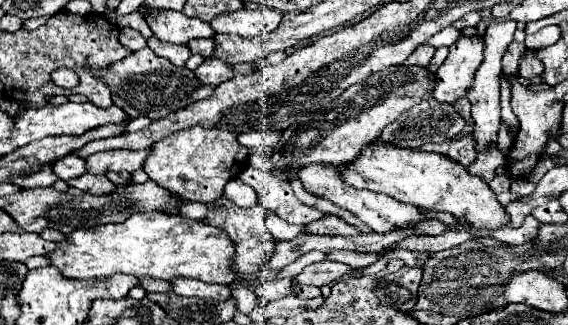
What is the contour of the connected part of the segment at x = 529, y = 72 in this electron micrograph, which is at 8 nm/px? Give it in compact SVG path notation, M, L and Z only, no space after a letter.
M528 49L526 55L520 59L520 75L524 79L532 79L536 75L540 75L544 71L544 65L542 61L534 55L534 49Z

